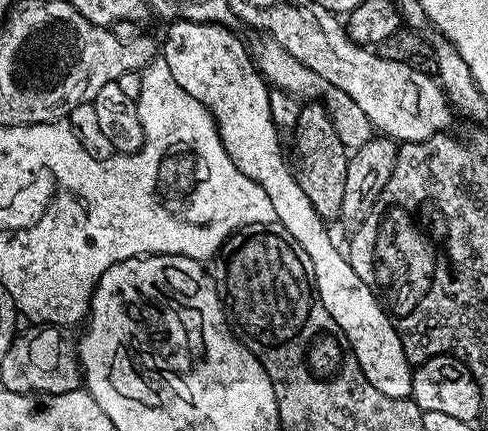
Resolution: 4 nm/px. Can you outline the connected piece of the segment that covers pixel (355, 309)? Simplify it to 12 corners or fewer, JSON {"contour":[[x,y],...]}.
{"contour":[[176,20],[161,59],[311,259],[369,383],[408,399],[413,365],[287,169],[271,93],[225,24]]}

